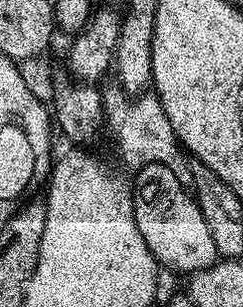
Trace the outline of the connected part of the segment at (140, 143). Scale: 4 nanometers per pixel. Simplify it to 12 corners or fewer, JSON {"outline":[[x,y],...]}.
{"outline":[[156,93],[103,98],[132,168],[163,164],[191,183],[189,158]]}

